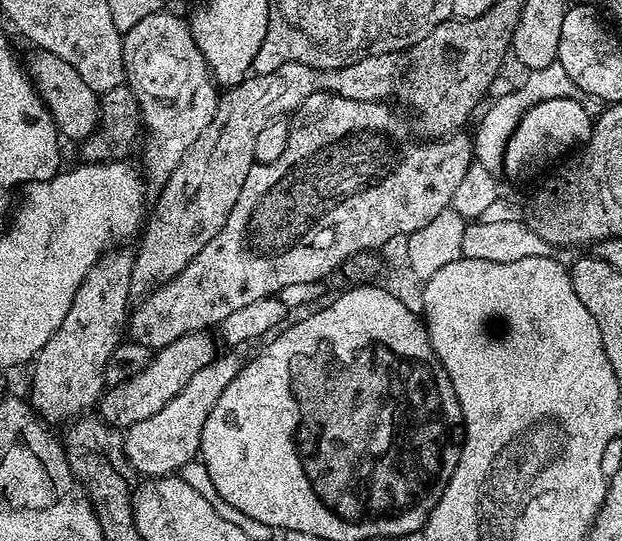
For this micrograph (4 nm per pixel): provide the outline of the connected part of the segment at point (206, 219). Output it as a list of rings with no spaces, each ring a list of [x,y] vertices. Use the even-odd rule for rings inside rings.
[[[364,54],[336,70],[318,70],[310,65],[290,61],[273,72],[253,73],[235,86],[225,89],[217,99],[213,119],[206,124],[202,136],[186,148],[186,156],[178,160],[178,168],[170,172],[170,180],[159,187],[156,214],[149,213],[139,235],[140,247],[132,259],[132,293],[140,296],[157,284],[176,278],[178,272],[222,232],[242,184],[256,162],[254,140],[270,121],[291,115],[309,96],[334,93],[350,100],[385,101],[399,85],[404,60],[396,54]]]

